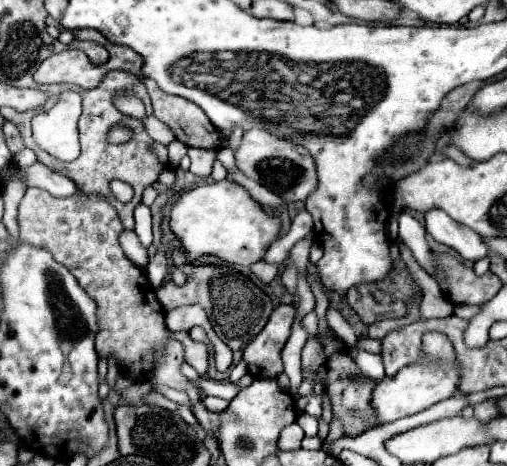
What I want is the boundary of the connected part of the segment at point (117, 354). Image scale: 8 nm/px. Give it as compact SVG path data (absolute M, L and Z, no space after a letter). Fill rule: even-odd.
M31 187L29 193L25 193L25 197L23 197L21 205L19 205L17 223L19 223L21 241L51 251L55 261L63 263L71 271L71 275L79 281L79 285L89 293L89 297L97 303L99 333L97 333L97 339L95 339L95 347L97 347L99 357L115 359L119 371L123 375L131 377L133 381L147 381L151 377L151 371L157 367L157 361L161 359L167 341L177 339L185 347L185 361L199 375L207 375L207 367L209 367L207 345L193 341L189 337L189 333L171 333L167 329L165 311L159 305L159 301L155 297L155 291L147 281L145 271L141 267L137 267L135 263L131 263L131 259L121 249L119 235L125 229L119 223L119 217L115 215L115 207L111 203L107 203L107 199L103 199L99 195L87 195L83 191L77 191L75 195L71 195L67 199L59 199L59 197L53 197L51 193L43 191L43 189Z

